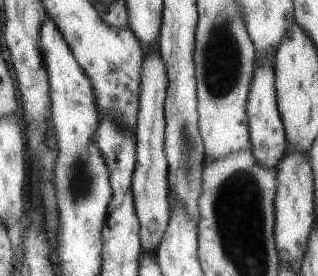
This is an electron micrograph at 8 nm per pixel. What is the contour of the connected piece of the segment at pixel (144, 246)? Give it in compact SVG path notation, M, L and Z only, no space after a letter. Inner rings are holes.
M156 46L143 55L140 68L140 93L138 93L138 113L134 125L135 160L132 173L132 195L134 195L134 213L138 219L138 237L141 251L155 252L170 217L168 205L168 166L164 157L164 95L166 93L166 67Z

